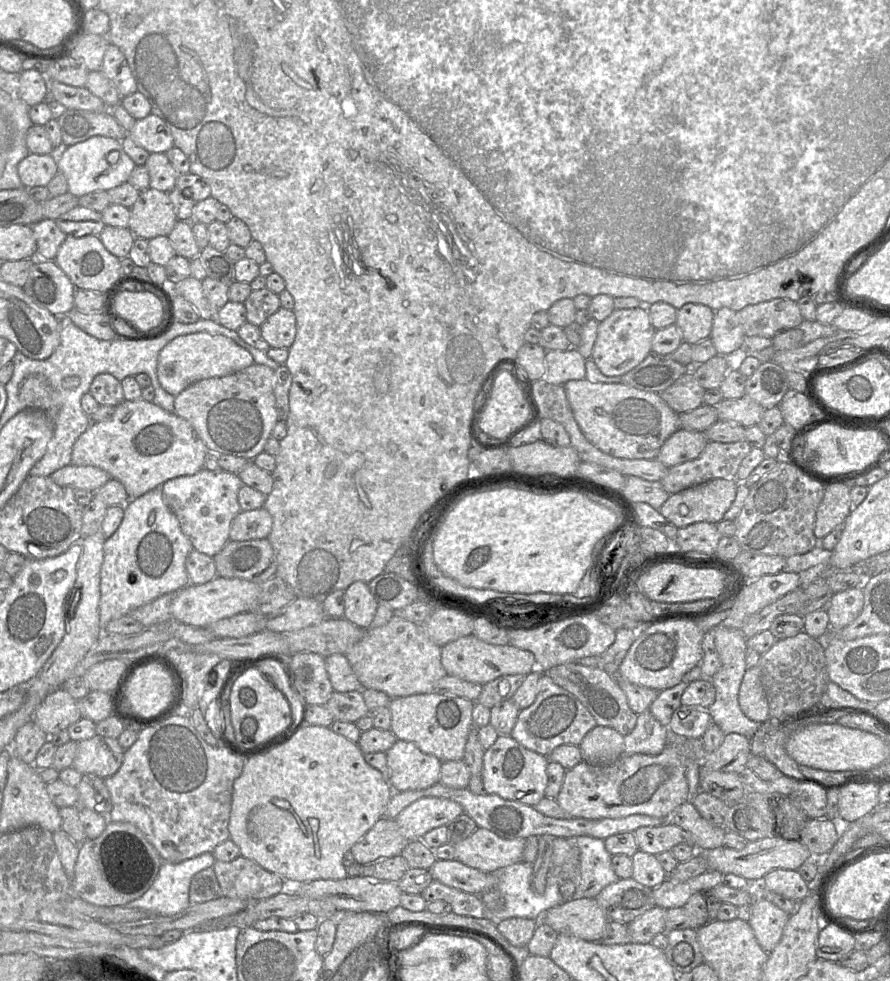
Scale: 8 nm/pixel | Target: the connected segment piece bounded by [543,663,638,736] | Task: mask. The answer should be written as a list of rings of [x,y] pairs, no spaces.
[[[565,663],[554,666],[543,674],[573,694],[591,713],[598,726],[610,727],[623,736],[631,733],[635,728],[638,715],[630,708],[616,678],[601,666],[589,667],[578,663]]]

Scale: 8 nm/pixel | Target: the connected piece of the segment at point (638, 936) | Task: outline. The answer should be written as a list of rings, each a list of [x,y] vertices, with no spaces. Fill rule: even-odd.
[[[655,906],[628,923],[630,943],[650,943],[655,935],[666,932],[666,911],[665,908]]]

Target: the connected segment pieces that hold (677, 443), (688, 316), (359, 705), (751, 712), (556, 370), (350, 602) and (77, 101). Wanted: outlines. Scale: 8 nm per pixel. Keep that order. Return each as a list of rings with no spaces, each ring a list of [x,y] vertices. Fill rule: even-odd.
[[[679,428],[664,442],[656,460],[671,468],[696,459],[707,444],[703,432]]]
[[[687,303],[677,310],[675,325],[682,340],[691,345],[710,338],[714,311],[703,304]]]
[[[362,690],[351,692],[334,691],[326,703],[335,721],[355,723],[360,718],[370,714]]]
[[[758,665],[746,670],[740,685],[738,701],[742,712],[749,719],[758,723],[771,719]]]
[[[577,348],[547,350],[545,355],[546,373],[544,378],[551,384],[564,385],[570,380],[586,378],[586,359]]]
[[[353,582],[344,592],[344,617],[363,629],[372,627],[378,602],[372,595],[368,583]]]
[[[48,80],[48,90],[54,99],[67,109],[99,112],[107,107],[97,96],[86,87],[70,86],[55,80]]]

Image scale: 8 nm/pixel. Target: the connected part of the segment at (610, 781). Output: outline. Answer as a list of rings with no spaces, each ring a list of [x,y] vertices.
[[[688,738],[675,746],[675,749],[667,743],[658,755],[622,755],[606,765],[592,765],[582,761],[566,771],[555,799],[571,818],[596,820],[644,814],[669,819],[673,810],[689,800],[689,787],[681,755],[702,761],[707,756],[702,739]]]

